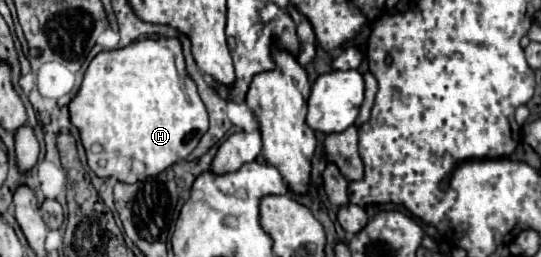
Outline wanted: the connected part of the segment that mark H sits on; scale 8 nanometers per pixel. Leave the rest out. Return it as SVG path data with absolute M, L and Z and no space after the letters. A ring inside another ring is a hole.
M146 38L124 48L100 52L88 64L82 86L68 104L68 112L70 122L80 132L92 172L98 178L116 178L126 184L156 176L178 160L184 160L208 130L208 112L198 96L196 84L184 70L182 46L176 38Z

